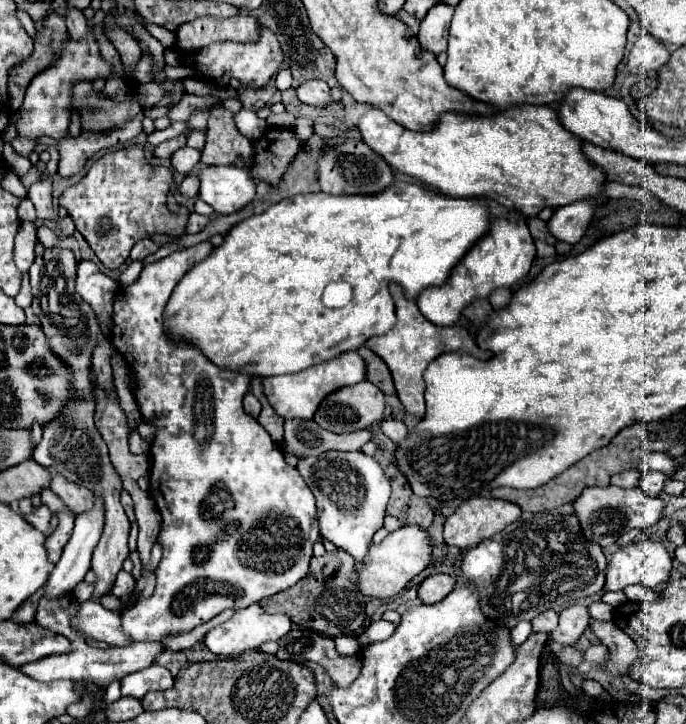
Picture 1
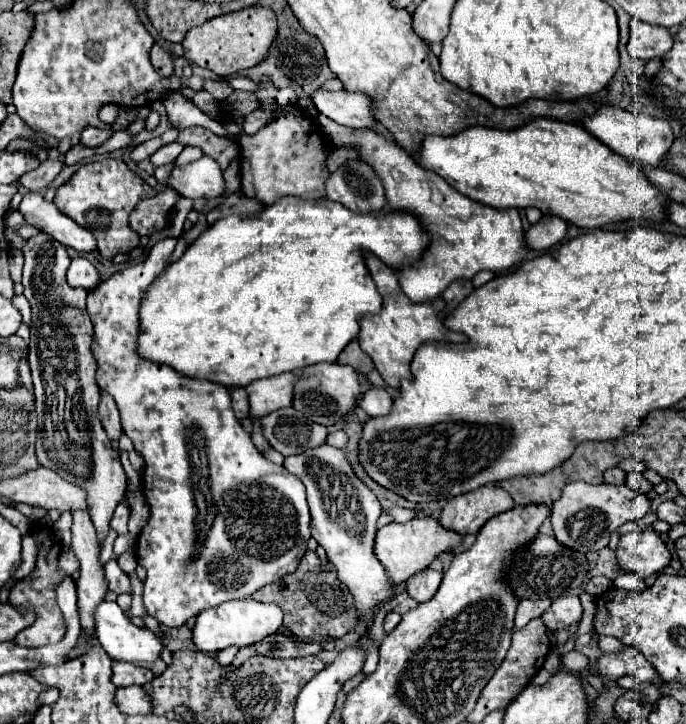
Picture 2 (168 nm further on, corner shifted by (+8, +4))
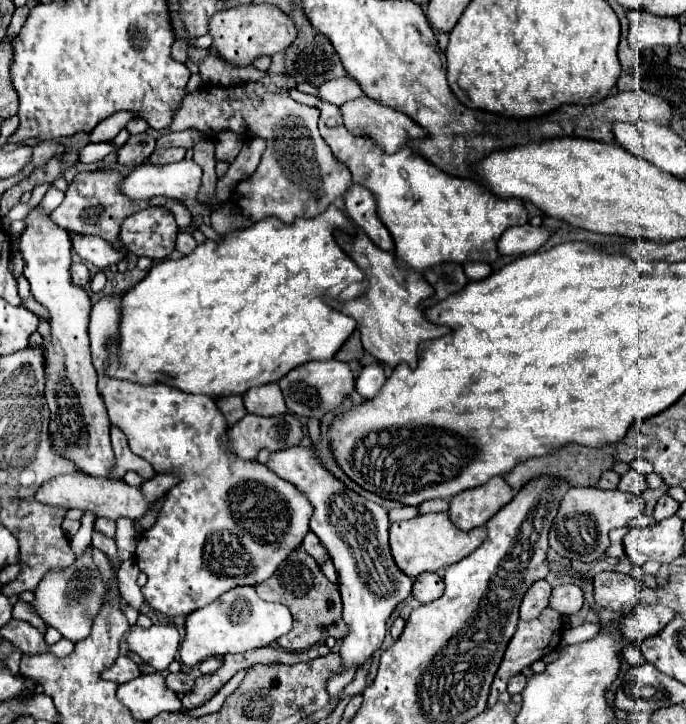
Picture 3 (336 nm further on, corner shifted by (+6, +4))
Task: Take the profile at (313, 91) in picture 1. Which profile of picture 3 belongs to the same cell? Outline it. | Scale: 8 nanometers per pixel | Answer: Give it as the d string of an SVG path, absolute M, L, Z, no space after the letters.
M365 96L343 104L341 112L343 112L343 120L345 120L349 130L369 136L379 146L383 146L387 154L395 154L397 150L407 146L407 142L411 138L425 138L427 136L427 132L421 126L417 126L409 116L405 116L405 114L393 110L393 108L387 108L387 106L383 106L383 104L379 104L379 102L371 100L371 98L365 98Z

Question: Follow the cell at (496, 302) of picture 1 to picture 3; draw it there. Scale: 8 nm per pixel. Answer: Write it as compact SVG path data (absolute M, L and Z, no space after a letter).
M465 262L463 268L469 280L483 280L491 274L491 266L487 262Z

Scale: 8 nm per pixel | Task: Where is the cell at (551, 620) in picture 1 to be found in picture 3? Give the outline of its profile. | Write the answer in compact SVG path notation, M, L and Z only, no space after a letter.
M547 580L533 582L521 602L521 620L537 618L543 612L543 608L549 606L549 594L551 594L551 586Z

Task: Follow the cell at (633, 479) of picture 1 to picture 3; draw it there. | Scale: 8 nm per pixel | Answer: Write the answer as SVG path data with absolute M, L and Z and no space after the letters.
M607 470L607 472L601 474L601 478L595 486L601 488L601 490L615 490L617 484L619 484L619 474L615 474L613 470Z

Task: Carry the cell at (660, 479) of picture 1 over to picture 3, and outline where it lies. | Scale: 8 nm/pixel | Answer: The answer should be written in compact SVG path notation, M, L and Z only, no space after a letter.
M629 470L629 472L625 472L625 474L621 476L617 490L621 490L621 492L631 492L631 494L641 496L641 494L647 490L645 476L641 476L637 470Z

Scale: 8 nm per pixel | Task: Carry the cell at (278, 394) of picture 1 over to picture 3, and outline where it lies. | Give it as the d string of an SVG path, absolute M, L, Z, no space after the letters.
M277 382L247 390L247 394L243 396L243 404L249 414L257 414L257 416L279 416L287 412Z

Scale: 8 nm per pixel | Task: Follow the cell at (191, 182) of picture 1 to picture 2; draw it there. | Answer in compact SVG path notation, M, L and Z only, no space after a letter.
M167 186L157 196L141 200L129 216L129 226L139 236L151 236L151 234L163 230L169 220L169 210L175 206L175 202L179 198L181 196L171 186Z

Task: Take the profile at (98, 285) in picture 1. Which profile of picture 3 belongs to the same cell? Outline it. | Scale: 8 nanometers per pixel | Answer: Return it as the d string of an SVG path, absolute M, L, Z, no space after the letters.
M73 264L71 266L71 280L73 280L73 284L75 286L85 286L85 284L89 284L89 270L87 270L87 266L85 264Z

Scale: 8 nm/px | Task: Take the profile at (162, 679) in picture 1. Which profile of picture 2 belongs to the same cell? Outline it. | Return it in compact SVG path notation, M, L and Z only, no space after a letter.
M115 662L113 664L113 678L111 682L119 688L119 686L145 686L149 682L153 682L155 674L149 668L141 668L137 664L131 662Z

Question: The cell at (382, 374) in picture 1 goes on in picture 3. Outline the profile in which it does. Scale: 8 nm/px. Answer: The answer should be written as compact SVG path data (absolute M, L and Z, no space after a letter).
M355 330L345 342L343 346L339 348L339 352L335 354L337 360L341 362L349 362L349 360L361 360L363 358L363 346L361 346L361 340L359 340L359 332Z

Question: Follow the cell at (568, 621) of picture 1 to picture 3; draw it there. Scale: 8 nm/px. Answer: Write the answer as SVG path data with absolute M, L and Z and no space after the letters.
M561 584L551 592L551 608L563 616L579 612L583 606L583 590L577 584Z

